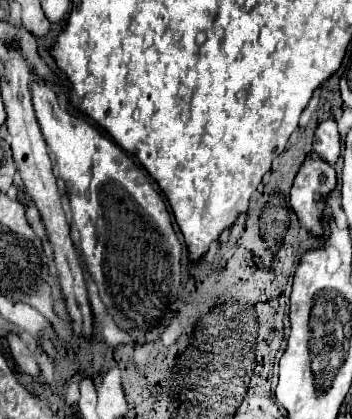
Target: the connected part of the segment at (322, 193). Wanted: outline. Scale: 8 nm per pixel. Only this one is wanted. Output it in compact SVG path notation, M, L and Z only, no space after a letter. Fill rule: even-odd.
M309 155L295 177L289 203L297 213L301 227L305 227L313 237L323 237L325 199L335 187L335 169L323 159L313 159Z

